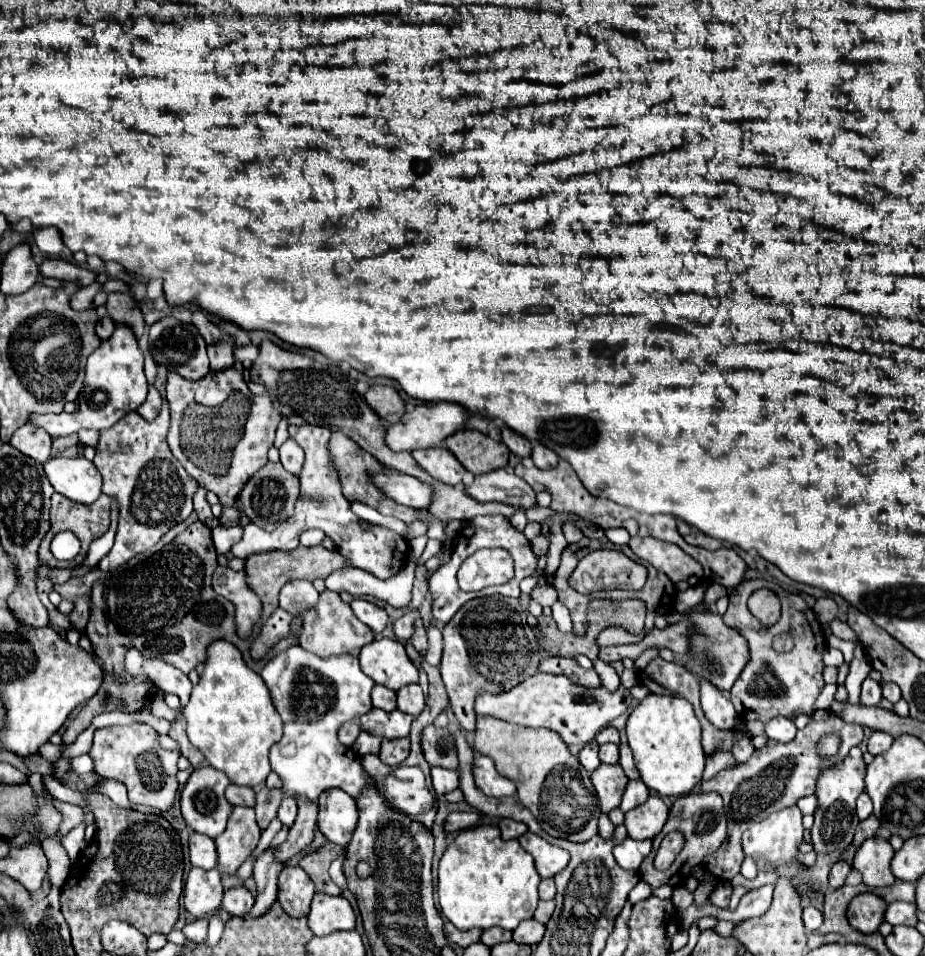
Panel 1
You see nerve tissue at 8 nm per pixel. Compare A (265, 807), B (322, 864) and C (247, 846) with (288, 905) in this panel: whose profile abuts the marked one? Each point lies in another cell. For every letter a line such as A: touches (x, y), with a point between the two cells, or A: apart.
A: apart
B: touches (308, 876)
C: apart

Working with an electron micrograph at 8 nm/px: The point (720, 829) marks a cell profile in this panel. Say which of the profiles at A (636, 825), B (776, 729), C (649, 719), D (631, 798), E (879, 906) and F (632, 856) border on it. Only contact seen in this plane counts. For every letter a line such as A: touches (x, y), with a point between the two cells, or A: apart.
A: touches (665, 822)
B: apart
C: touches (682, 795)
D: apart
E: apart
F: touches (643, 860)

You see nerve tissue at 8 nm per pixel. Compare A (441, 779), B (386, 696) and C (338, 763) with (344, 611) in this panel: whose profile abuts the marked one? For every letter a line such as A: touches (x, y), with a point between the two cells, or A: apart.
A: apart
B: apart
C: touches (327, 656)

